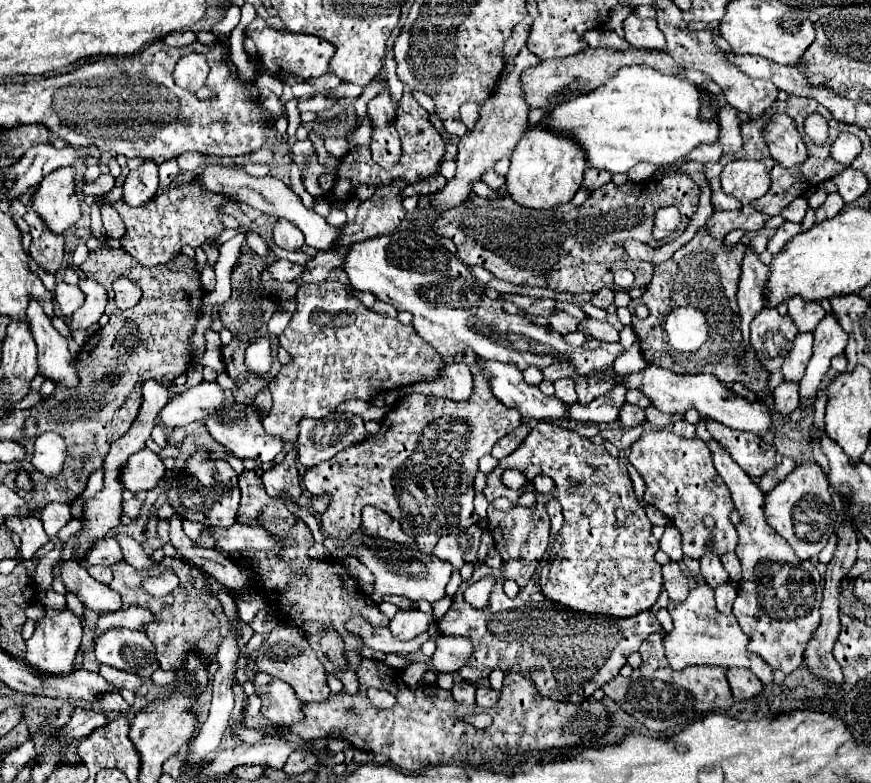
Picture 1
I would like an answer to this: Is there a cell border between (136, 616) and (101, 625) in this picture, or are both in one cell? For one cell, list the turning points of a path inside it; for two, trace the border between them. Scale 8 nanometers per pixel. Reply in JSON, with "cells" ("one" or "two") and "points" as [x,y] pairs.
{"cells":"one","points":[[119,619]]}

